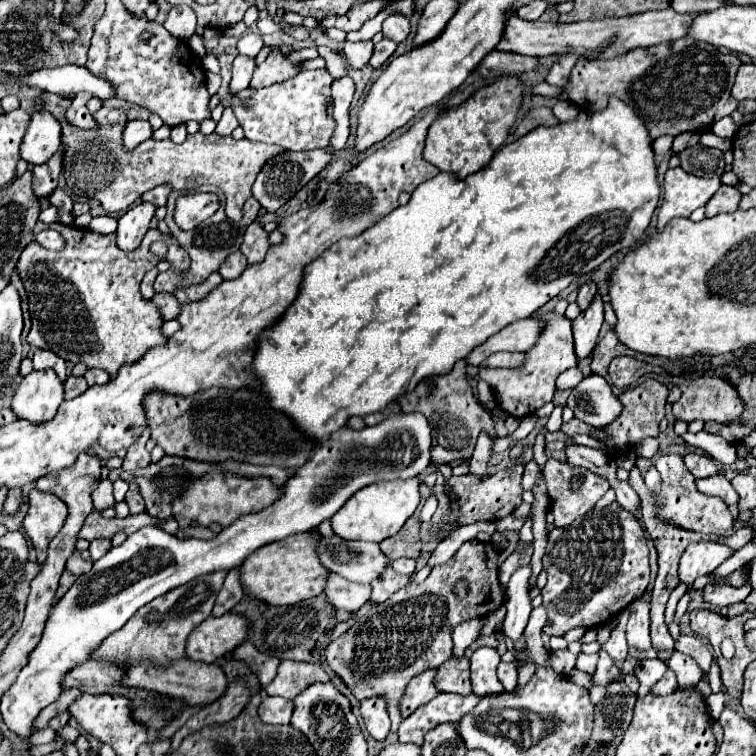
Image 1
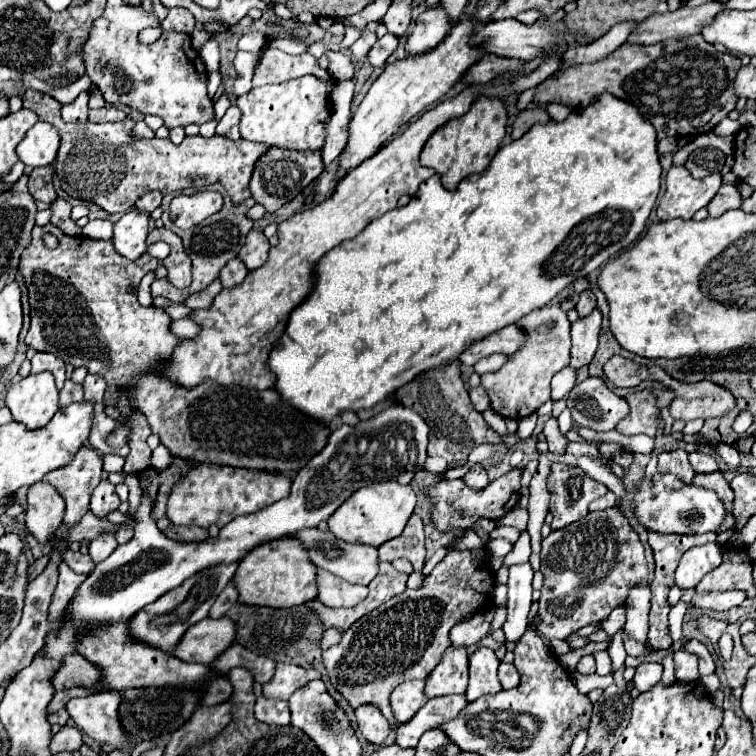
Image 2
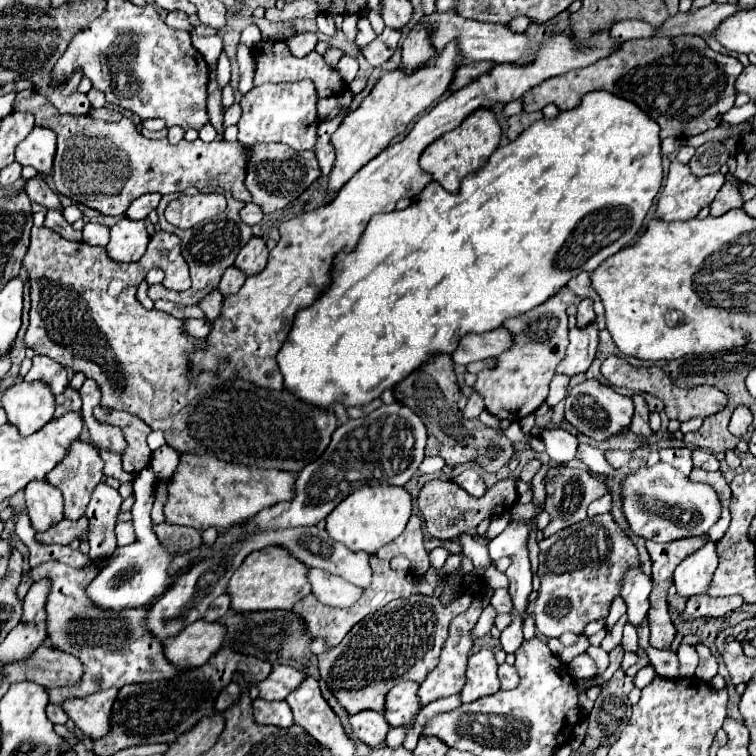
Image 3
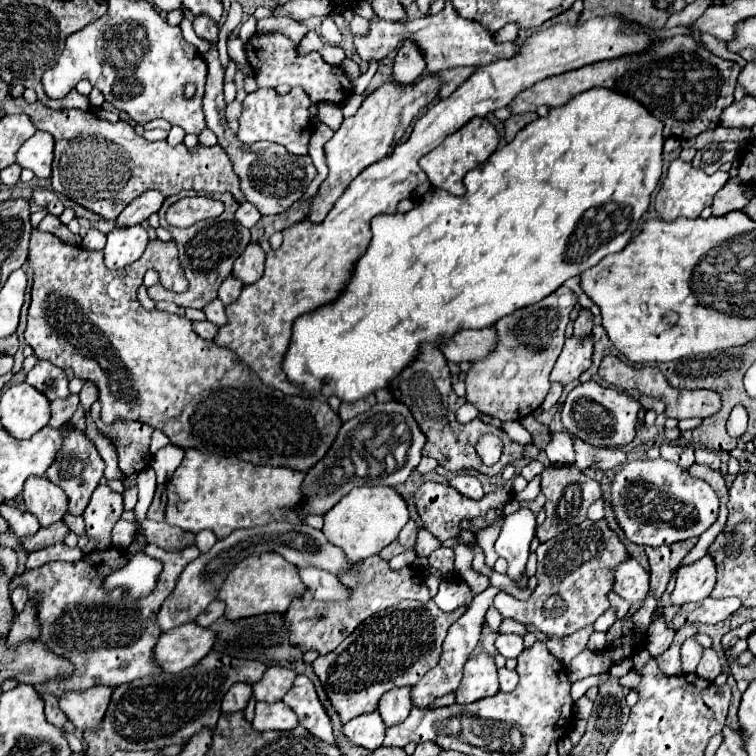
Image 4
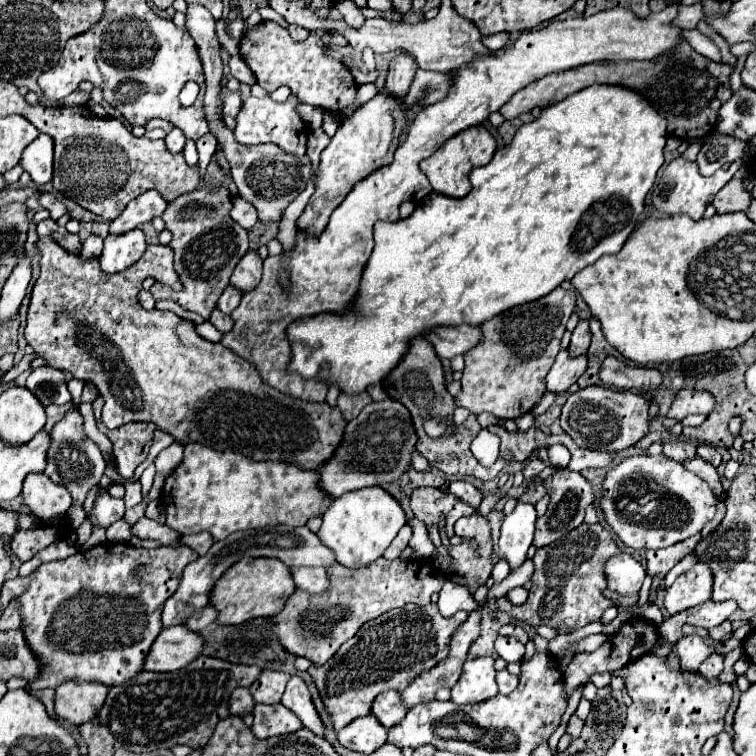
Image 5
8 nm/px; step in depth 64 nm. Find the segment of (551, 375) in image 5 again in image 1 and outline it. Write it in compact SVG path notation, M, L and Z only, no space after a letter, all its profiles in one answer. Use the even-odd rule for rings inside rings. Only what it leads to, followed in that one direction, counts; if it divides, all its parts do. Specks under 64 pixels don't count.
M598 294L596 300L590 304L590 308L572 322L574 352L576 352L578 362L592 354L602 322L604 322L604 308L602 308L602 298Z

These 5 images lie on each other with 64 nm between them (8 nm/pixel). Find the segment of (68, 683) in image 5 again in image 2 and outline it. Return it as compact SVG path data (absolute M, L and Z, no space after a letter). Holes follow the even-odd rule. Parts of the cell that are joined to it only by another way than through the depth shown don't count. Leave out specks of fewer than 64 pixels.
M98 692L86 698L72 698L66 704L70 718L76 722L84 734L94 738L96 742L116 744L120 750L132 746L124 736L120 736L120 722L116 716L116 708L120 706L120 692Z

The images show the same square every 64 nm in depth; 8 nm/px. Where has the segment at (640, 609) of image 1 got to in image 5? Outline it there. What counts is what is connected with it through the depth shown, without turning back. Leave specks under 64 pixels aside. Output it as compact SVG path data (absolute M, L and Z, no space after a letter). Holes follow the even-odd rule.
M618 552L604 564L606 586L618 594L636 594L642 588L646 570L630 554Z

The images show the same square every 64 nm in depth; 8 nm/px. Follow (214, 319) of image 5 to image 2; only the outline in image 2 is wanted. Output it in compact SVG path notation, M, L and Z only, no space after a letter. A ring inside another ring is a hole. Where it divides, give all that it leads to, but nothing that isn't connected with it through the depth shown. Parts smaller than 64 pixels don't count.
M214 280L206 290L198 292L198 294L192 294L192 296L186 300L186 304L188 304L190 308L210 308L212 302L214 302L214 298L216 298L216 292L220 292L220 288L222 288L220 280Z

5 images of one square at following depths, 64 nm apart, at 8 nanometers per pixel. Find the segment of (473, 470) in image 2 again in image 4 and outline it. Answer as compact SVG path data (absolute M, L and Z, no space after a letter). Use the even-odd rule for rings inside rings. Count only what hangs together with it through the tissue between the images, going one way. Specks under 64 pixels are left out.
M454 476L448 484L450 484L456 492L460 492L462 496L472 498L472 500L480 500L480 498L484 496L482 486L480 486L478 478L474 478L474 476Z

